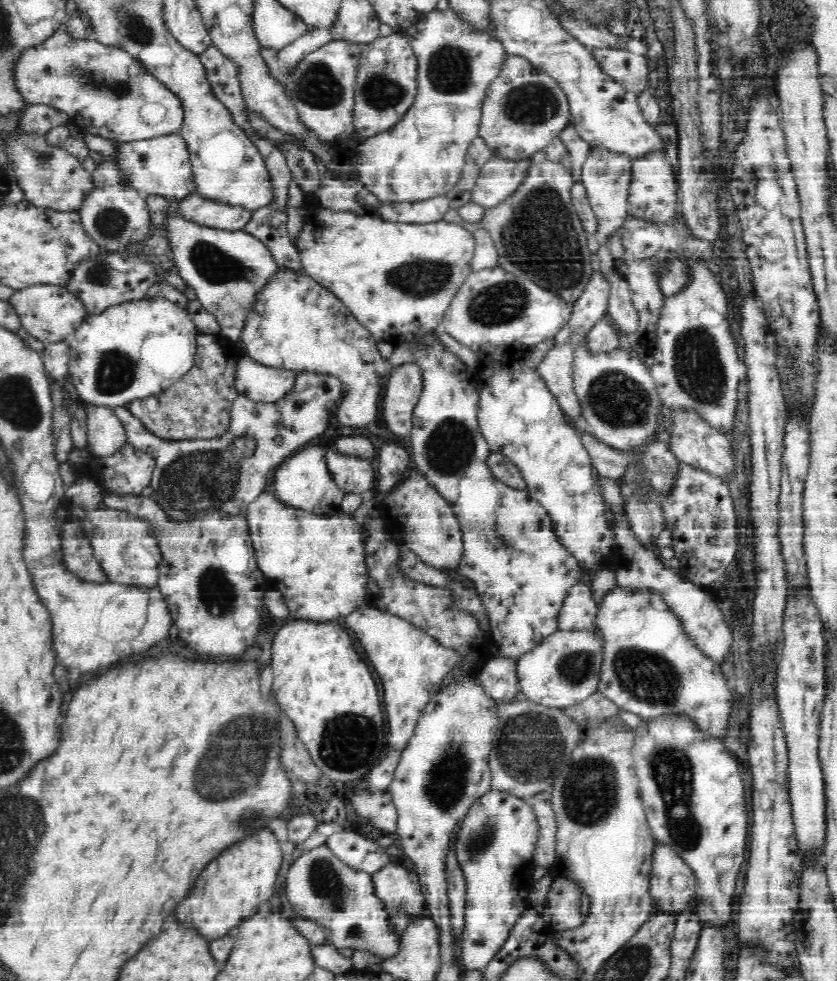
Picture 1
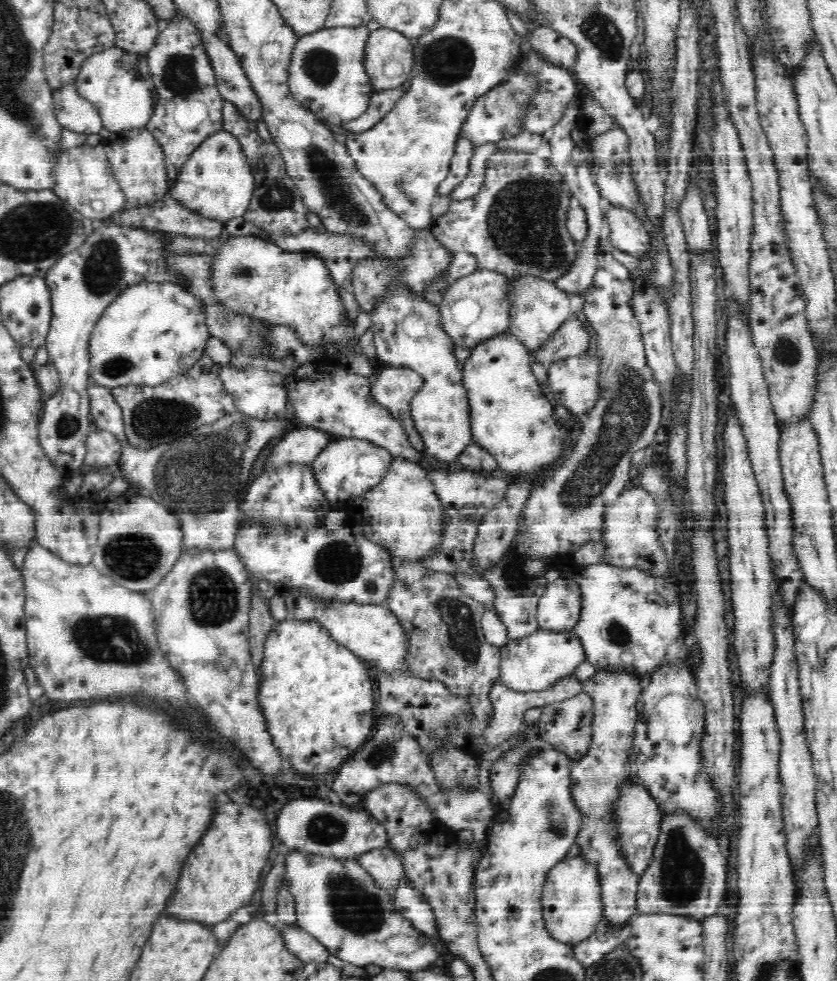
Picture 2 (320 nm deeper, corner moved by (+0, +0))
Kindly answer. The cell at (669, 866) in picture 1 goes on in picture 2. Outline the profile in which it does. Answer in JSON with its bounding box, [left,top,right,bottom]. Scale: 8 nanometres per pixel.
[617,776,664,876]

